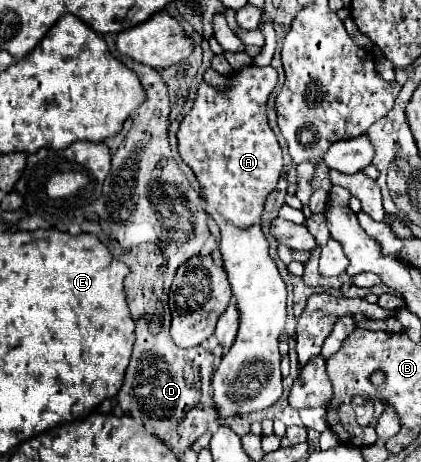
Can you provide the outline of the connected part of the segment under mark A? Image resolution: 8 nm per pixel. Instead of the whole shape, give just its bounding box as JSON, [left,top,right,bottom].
[177,65,287,419]

